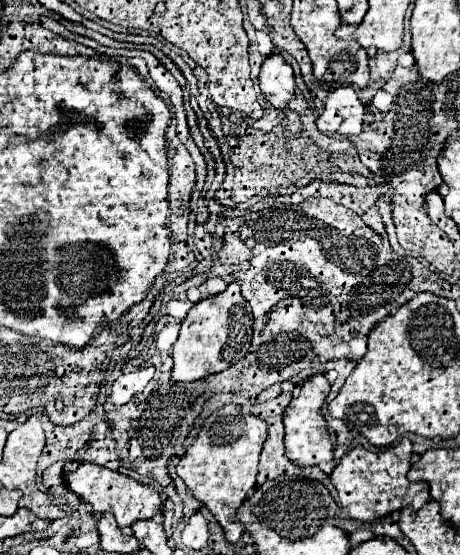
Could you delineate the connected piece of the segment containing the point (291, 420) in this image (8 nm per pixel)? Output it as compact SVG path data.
M313 375L301 383L299 395L295 395L285 409L285 415L283 415L285 449L287 449L287 457L297 465L319 465L323 461L333 461L335 439L333 439L333 433L329 433L327 429L325 417L321 415L321 407L325 403L325 397L329 395L329 389L331 387L325 375Z

